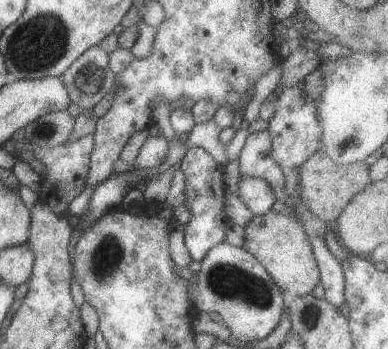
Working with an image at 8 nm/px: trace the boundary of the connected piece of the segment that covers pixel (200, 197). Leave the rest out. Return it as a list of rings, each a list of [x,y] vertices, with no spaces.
[[[187,192],[187,203],[185,204],[192,212],[191,220],[184,228],[184,242],[187,251],[190,253],[193,261],[203,261],[206,253],[214,248],[218,243],[226,241],[226,233],[231,227],[229,218],[225,211],[225,204],[219,200],[217,192],[213,192],[213,196],[207,194],[189,194]]]

